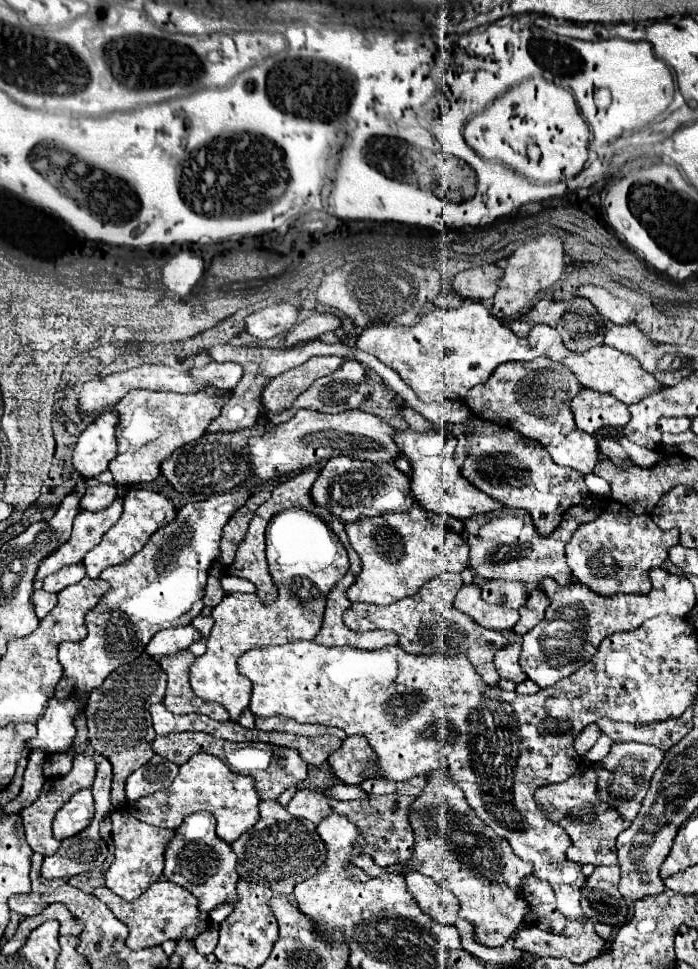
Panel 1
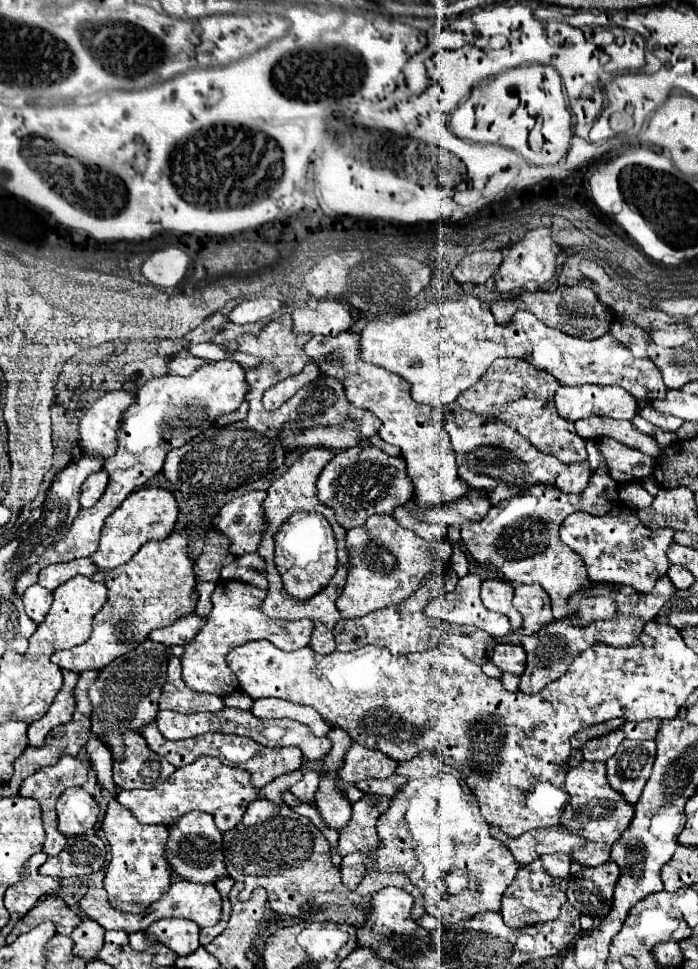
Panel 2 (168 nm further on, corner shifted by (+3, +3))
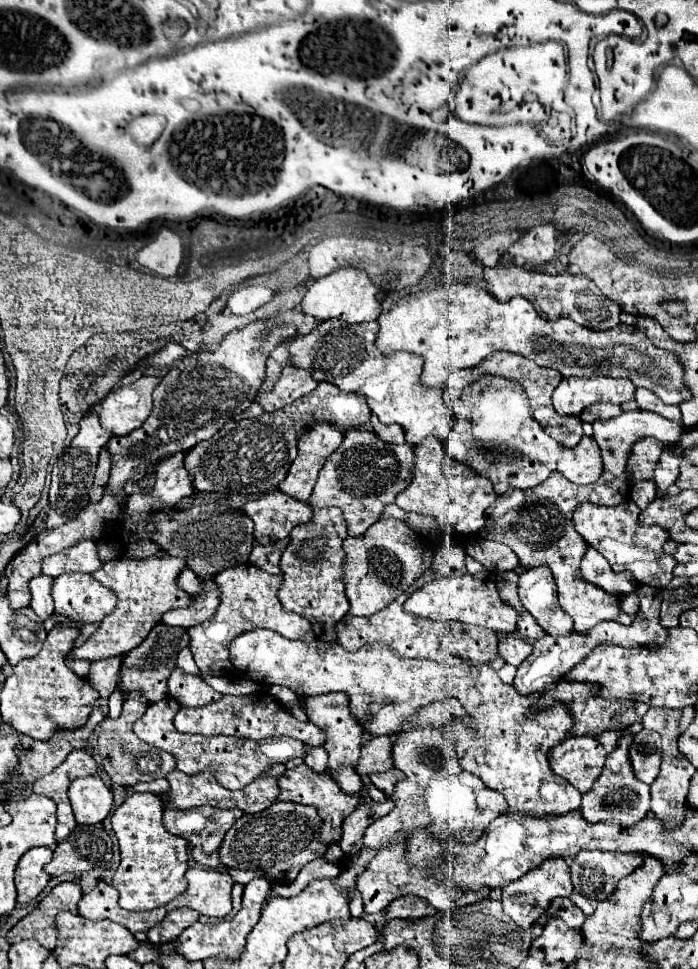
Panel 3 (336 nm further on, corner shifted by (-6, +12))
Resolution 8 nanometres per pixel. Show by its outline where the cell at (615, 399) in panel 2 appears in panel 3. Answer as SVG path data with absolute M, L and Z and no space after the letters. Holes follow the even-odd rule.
M562 378L552 394L554 410L562 416L578 416L596 402L624 404L634 398L636 386L628 378Z

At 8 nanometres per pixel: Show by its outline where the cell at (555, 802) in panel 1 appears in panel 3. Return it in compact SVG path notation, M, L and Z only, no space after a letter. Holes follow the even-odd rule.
M622 730L616 750L612 754L608 754L602 776L594 782L594 788L590 788L590 792L586 792L586 796L582 796L580 814L586 822L596 824L596 822L602 822L608 818L616 818L616 820L620 820L620 824L634 824L650 812L650 786L642 784L634 776L634 770L630 764L628 748L632 742L634 742L634 734Z

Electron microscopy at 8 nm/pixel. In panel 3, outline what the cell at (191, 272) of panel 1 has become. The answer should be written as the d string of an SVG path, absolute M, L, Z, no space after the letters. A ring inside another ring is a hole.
M162 228L158 236L136 254L136 260L140 266L152 270L158 276L164 276L164 278L176 276L184 260L182 240L176 232Z

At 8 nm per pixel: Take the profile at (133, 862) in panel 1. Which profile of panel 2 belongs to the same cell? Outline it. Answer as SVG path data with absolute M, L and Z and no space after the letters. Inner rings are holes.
M115 799L107 805L103 819L103 833L111 845L111 861L105 873L105 891L115 909L125 913L139 913L157 901L171 883L171 869L165 861L167 827L165 825L141 825L133 815L121 807Z

